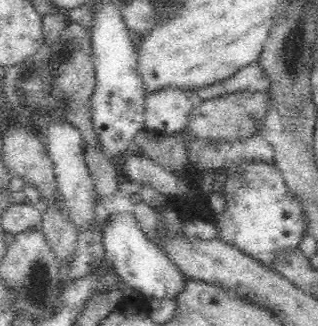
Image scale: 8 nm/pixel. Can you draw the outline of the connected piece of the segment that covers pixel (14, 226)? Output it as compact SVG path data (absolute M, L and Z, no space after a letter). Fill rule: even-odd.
M18 200L18 206L14 206L12 210L8 210L2 218L2 226L10 232L10 234L30 234L30 232L38 232L42 226L42 214L40 214L40 206L32 206L30 202Z

